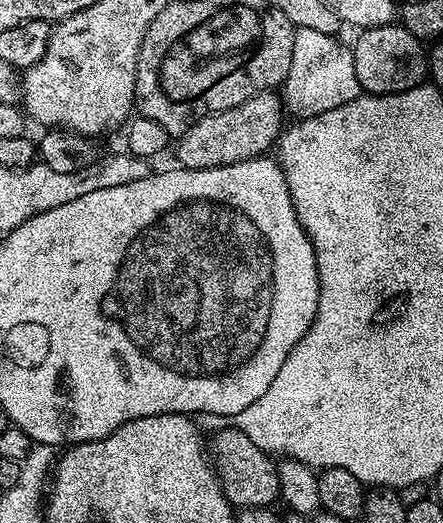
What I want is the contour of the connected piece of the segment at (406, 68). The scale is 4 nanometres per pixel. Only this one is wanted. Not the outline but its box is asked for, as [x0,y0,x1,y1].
[351,22,427,95]

